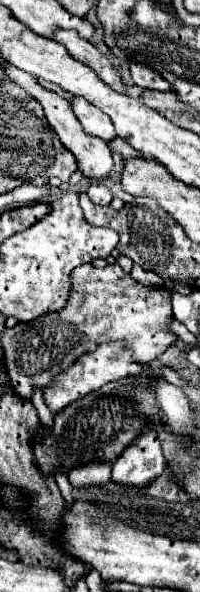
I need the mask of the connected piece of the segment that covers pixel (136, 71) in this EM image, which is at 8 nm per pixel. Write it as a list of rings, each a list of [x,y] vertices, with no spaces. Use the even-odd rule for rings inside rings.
[[[130,65],[130,75],[132,81],[136,85],[140,85],[142,89],[152,89],[152,91],[170,91],[172,87],[160,79],[160,75],[144,65]]]

